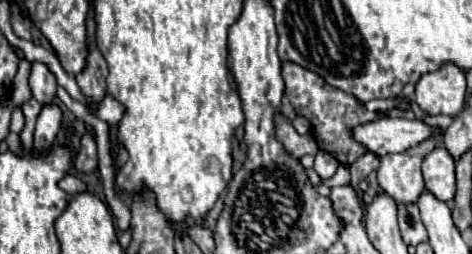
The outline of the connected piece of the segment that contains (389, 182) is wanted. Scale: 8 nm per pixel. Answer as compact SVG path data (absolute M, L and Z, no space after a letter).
M437 138L437 142L425 142L425 146L409 150L409 154L387 154L381 158L377 180L383 192L389 194L397 204L417 204L425 190L419 168L425 154L429 154L435 146L441 146L441 138Z

